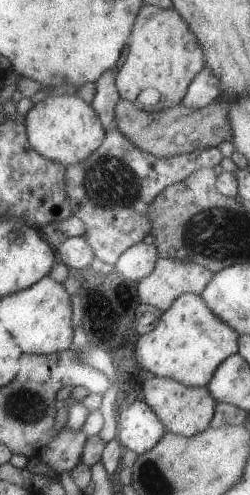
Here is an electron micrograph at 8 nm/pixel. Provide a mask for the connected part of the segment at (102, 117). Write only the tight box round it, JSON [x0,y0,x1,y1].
[91,68,121,132]

